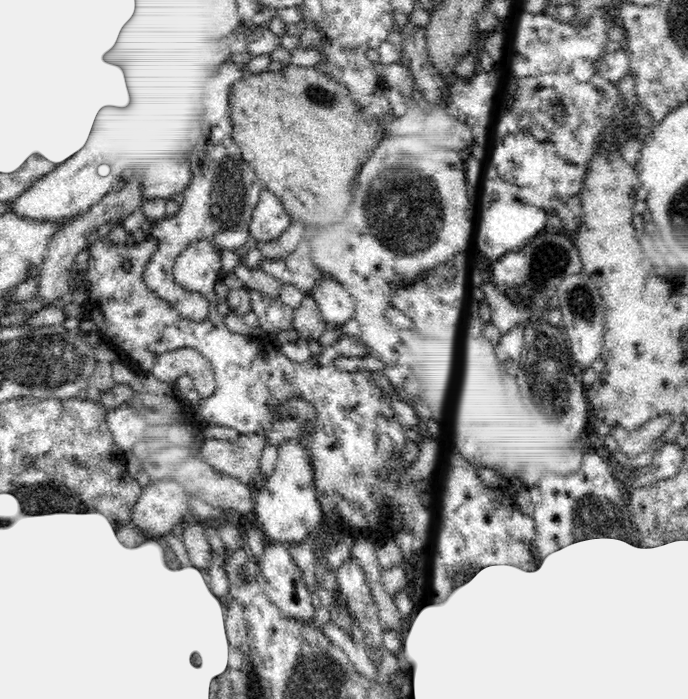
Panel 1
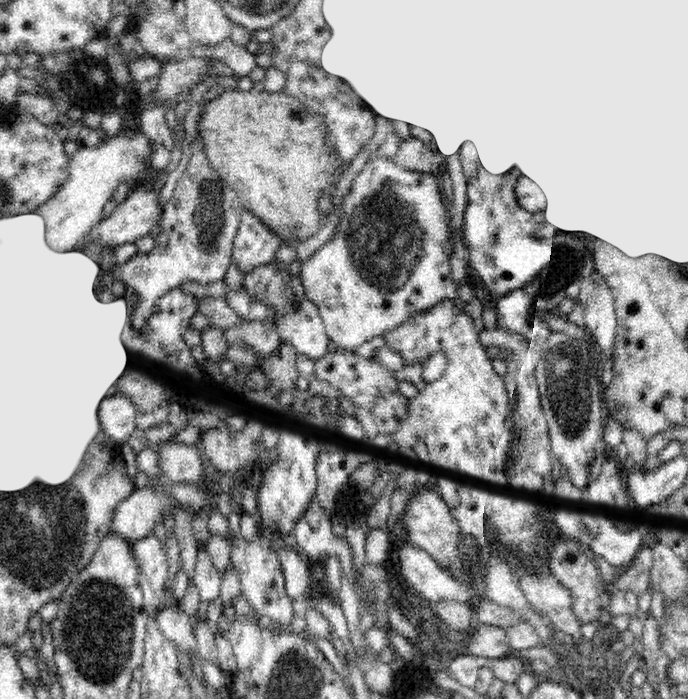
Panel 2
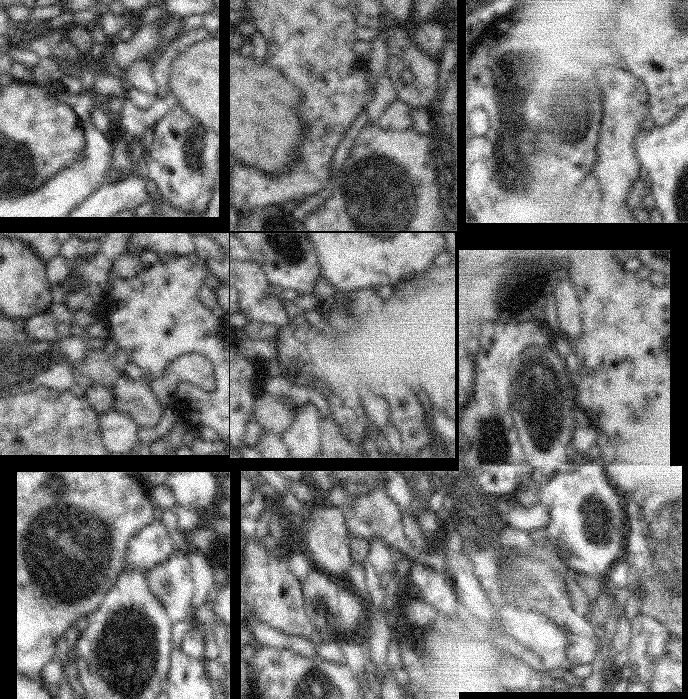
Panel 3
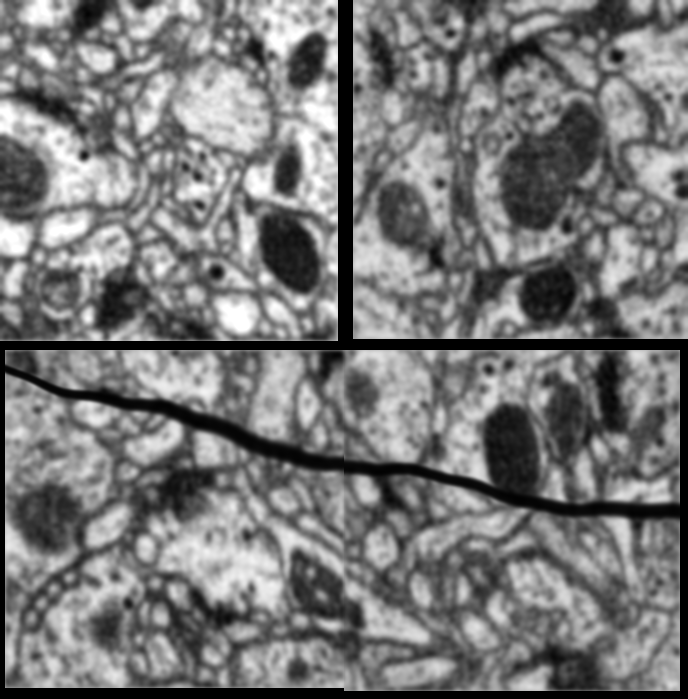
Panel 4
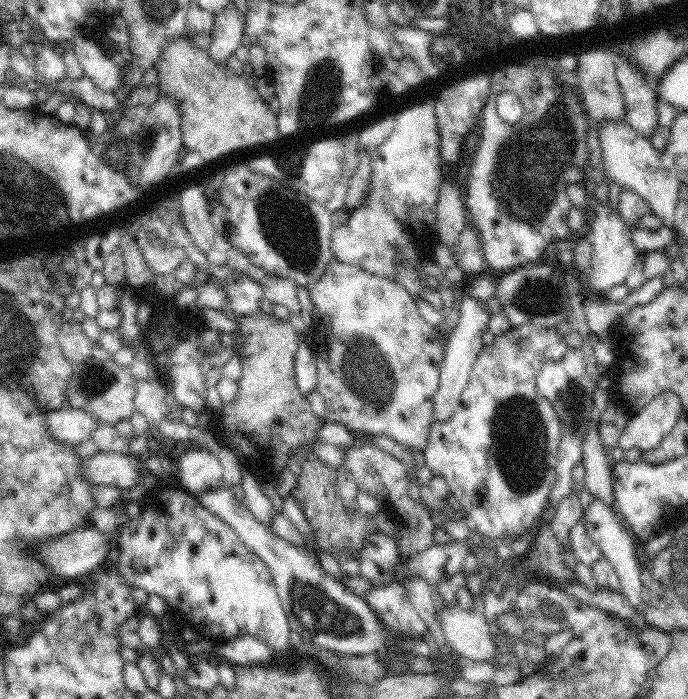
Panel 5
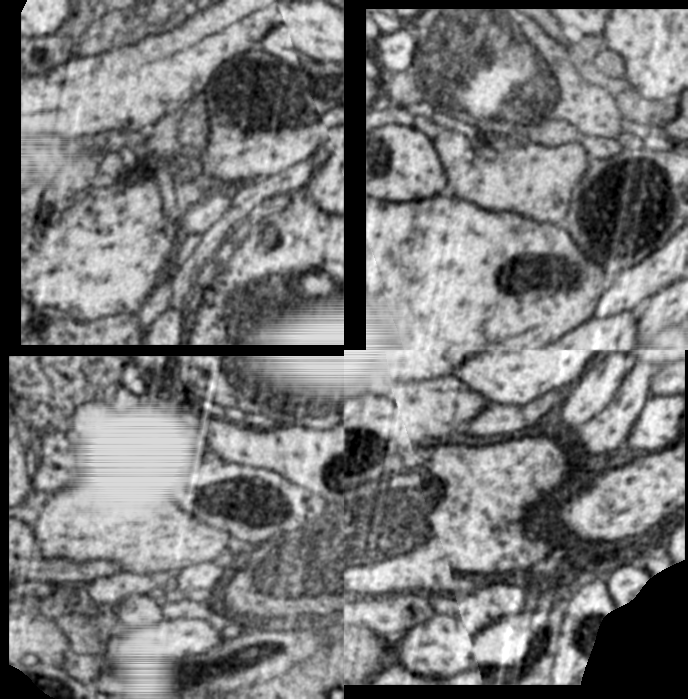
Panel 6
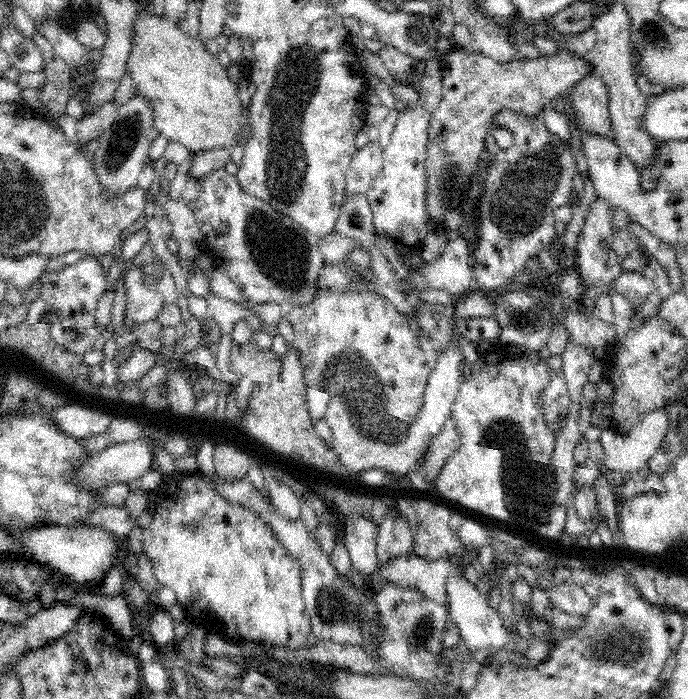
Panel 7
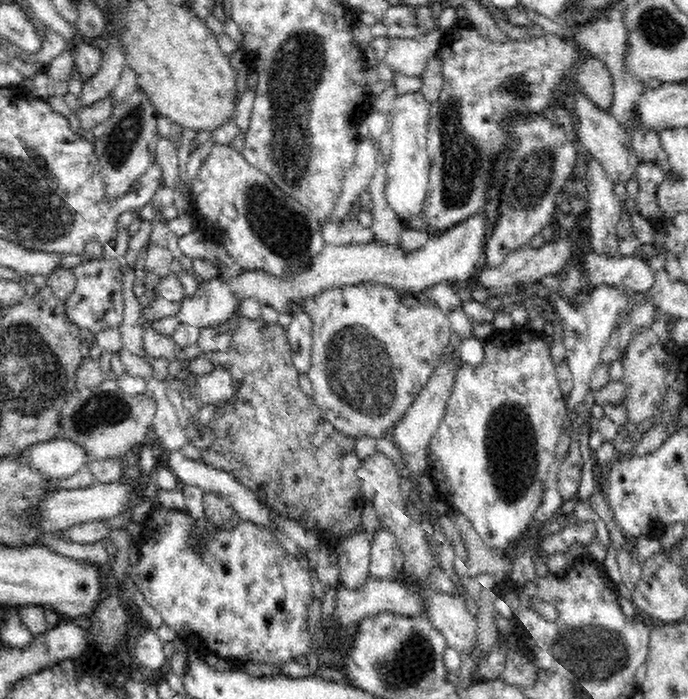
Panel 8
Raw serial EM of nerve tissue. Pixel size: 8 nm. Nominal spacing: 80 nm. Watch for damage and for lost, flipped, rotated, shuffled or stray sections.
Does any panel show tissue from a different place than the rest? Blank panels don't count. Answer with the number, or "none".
6

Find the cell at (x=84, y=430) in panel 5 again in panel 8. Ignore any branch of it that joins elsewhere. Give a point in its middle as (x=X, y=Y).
(x=59, y=458)

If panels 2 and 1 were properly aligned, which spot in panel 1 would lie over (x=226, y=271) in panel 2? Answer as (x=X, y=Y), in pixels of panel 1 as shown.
(x=246, y=238)

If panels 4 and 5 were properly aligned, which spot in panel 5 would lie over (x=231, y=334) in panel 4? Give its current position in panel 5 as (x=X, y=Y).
(x=234, y=310)

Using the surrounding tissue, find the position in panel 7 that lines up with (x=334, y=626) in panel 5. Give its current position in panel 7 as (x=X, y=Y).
(x=351, y=621)

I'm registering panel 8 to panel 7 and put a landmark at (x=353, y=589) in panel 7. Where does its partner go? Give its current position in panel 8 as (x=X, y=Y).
(x=346, y=610)

